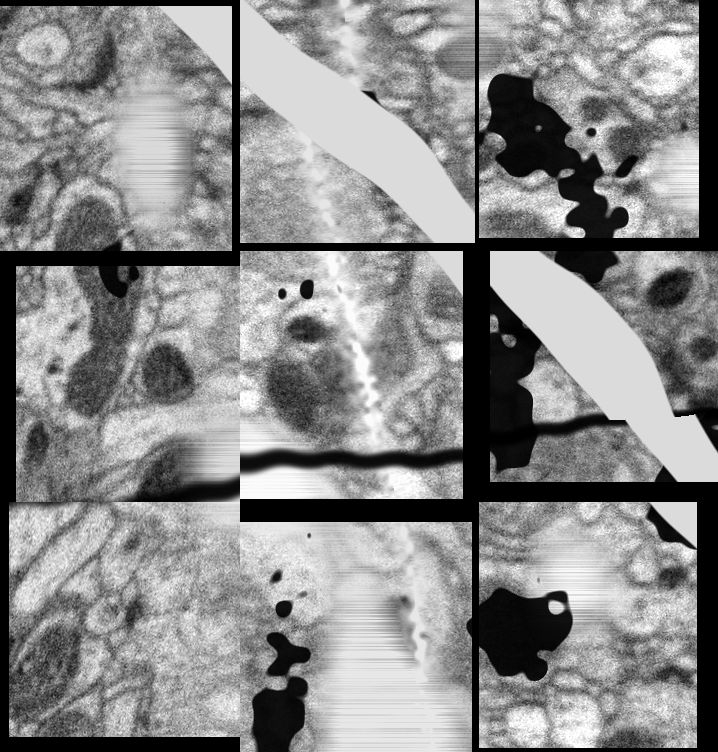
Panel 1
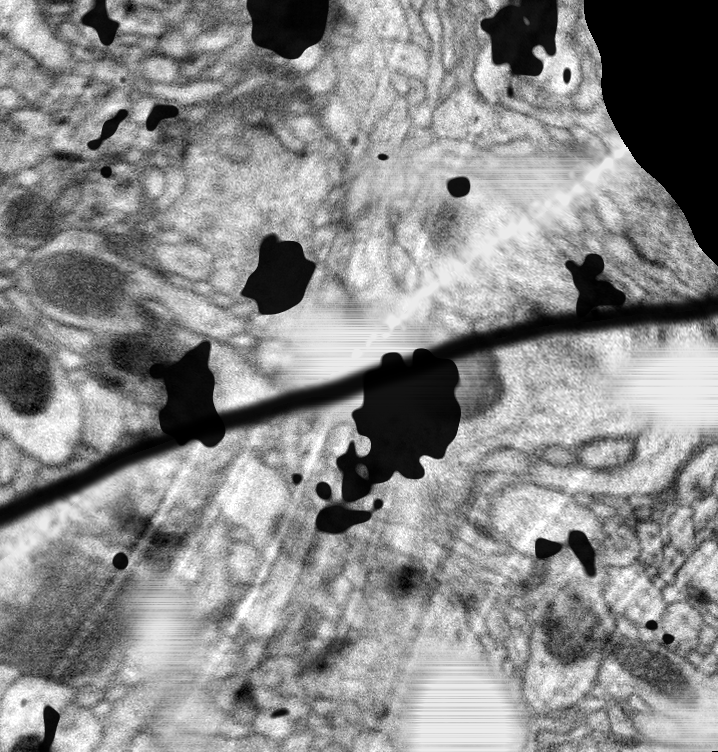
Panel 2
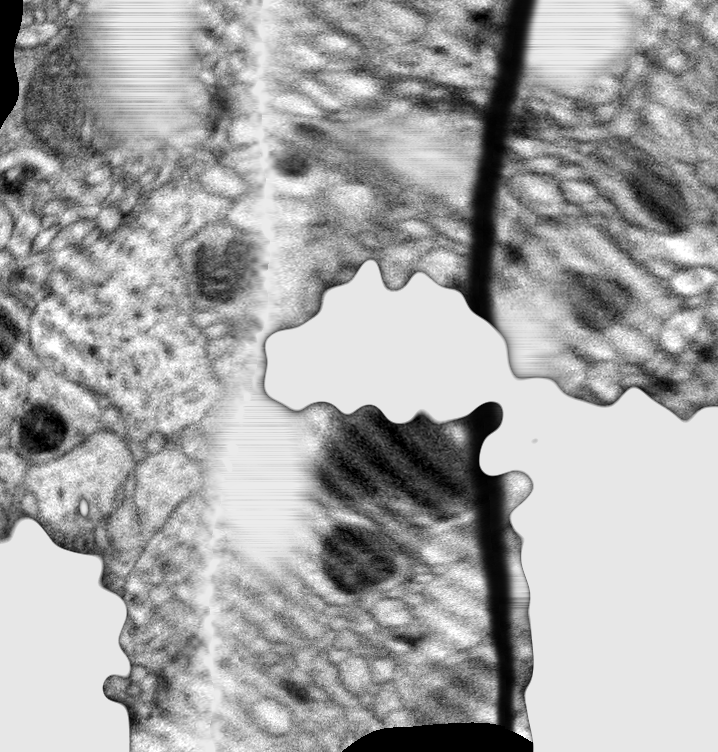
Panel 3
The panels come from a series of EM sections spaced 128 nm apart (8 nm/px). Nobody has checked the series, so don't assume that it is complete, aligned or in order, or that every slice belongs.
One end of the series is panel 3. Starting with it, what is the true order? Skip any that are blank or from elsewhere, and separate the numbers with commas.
3, 1, 2

